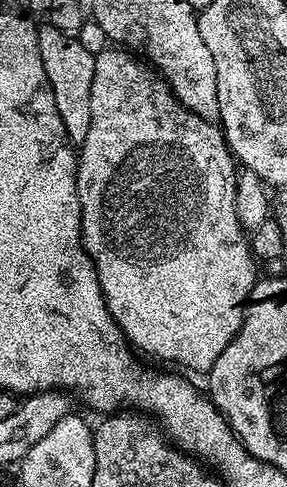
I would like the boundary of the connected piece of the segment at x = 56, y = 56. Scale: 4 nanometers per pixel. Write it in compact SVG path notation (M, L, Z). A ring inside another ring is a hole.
M50 25L36 27L38 53L42 57L42 69L46 69L46 81L54 93L54 105L58 105L58 117L62 119L64 132L73 144L83 143L90 129L90 97L94 81L95 54L87 52L76 37L62 33Z

